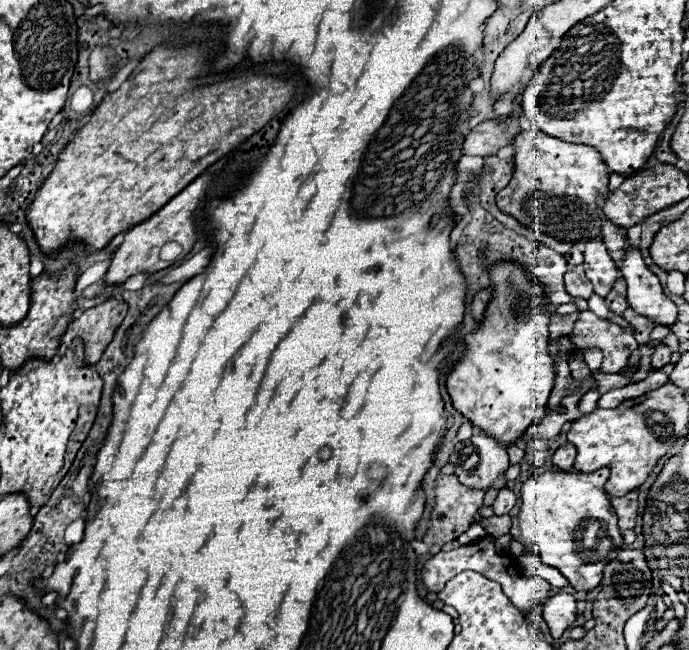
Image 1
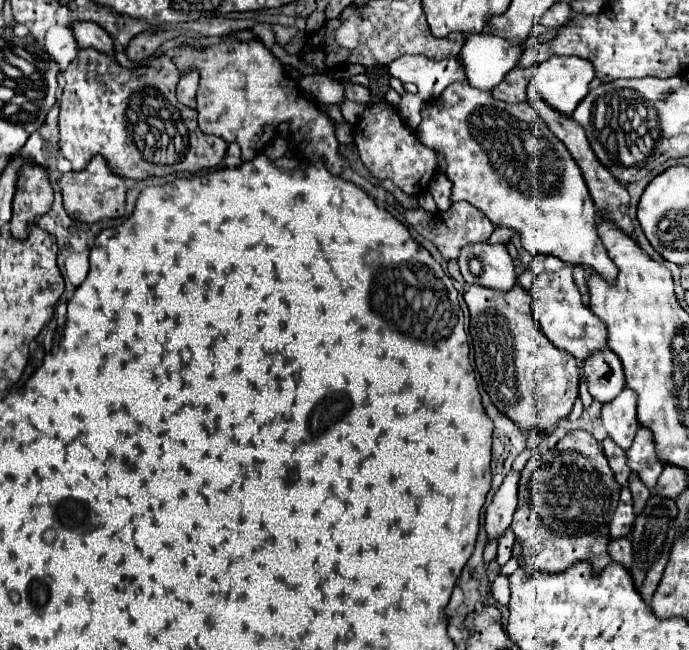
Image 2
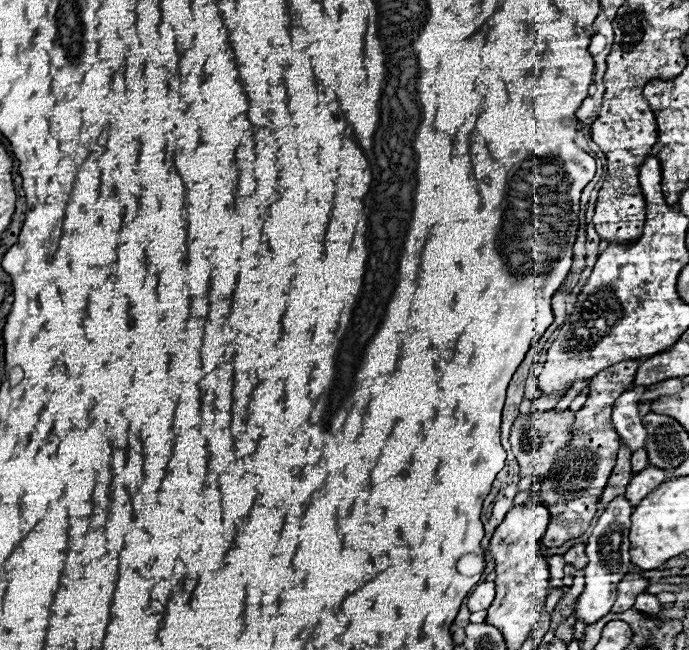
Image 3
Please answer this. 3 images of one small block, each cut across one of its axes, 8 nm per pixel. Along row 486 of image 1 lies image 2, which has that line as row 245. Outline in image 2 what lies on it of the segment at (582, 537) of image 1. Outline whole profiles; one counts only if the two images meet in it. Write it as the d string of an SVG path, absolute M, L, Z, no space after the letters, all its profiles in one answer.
M466 82L450 84L442 96L424 102L418 140L446 156L446 176L454 184L452 202L466 200L484 212L494 226L516 230L522 236L522 246L532 256L556 256L566 264L586 266L600 274L608 284L614 284L618 268L610 260L598 236L598 214L582 172L566 146L548 130L546 122L538 116L528 100L506 104L494 100L490 92L476 90Z

